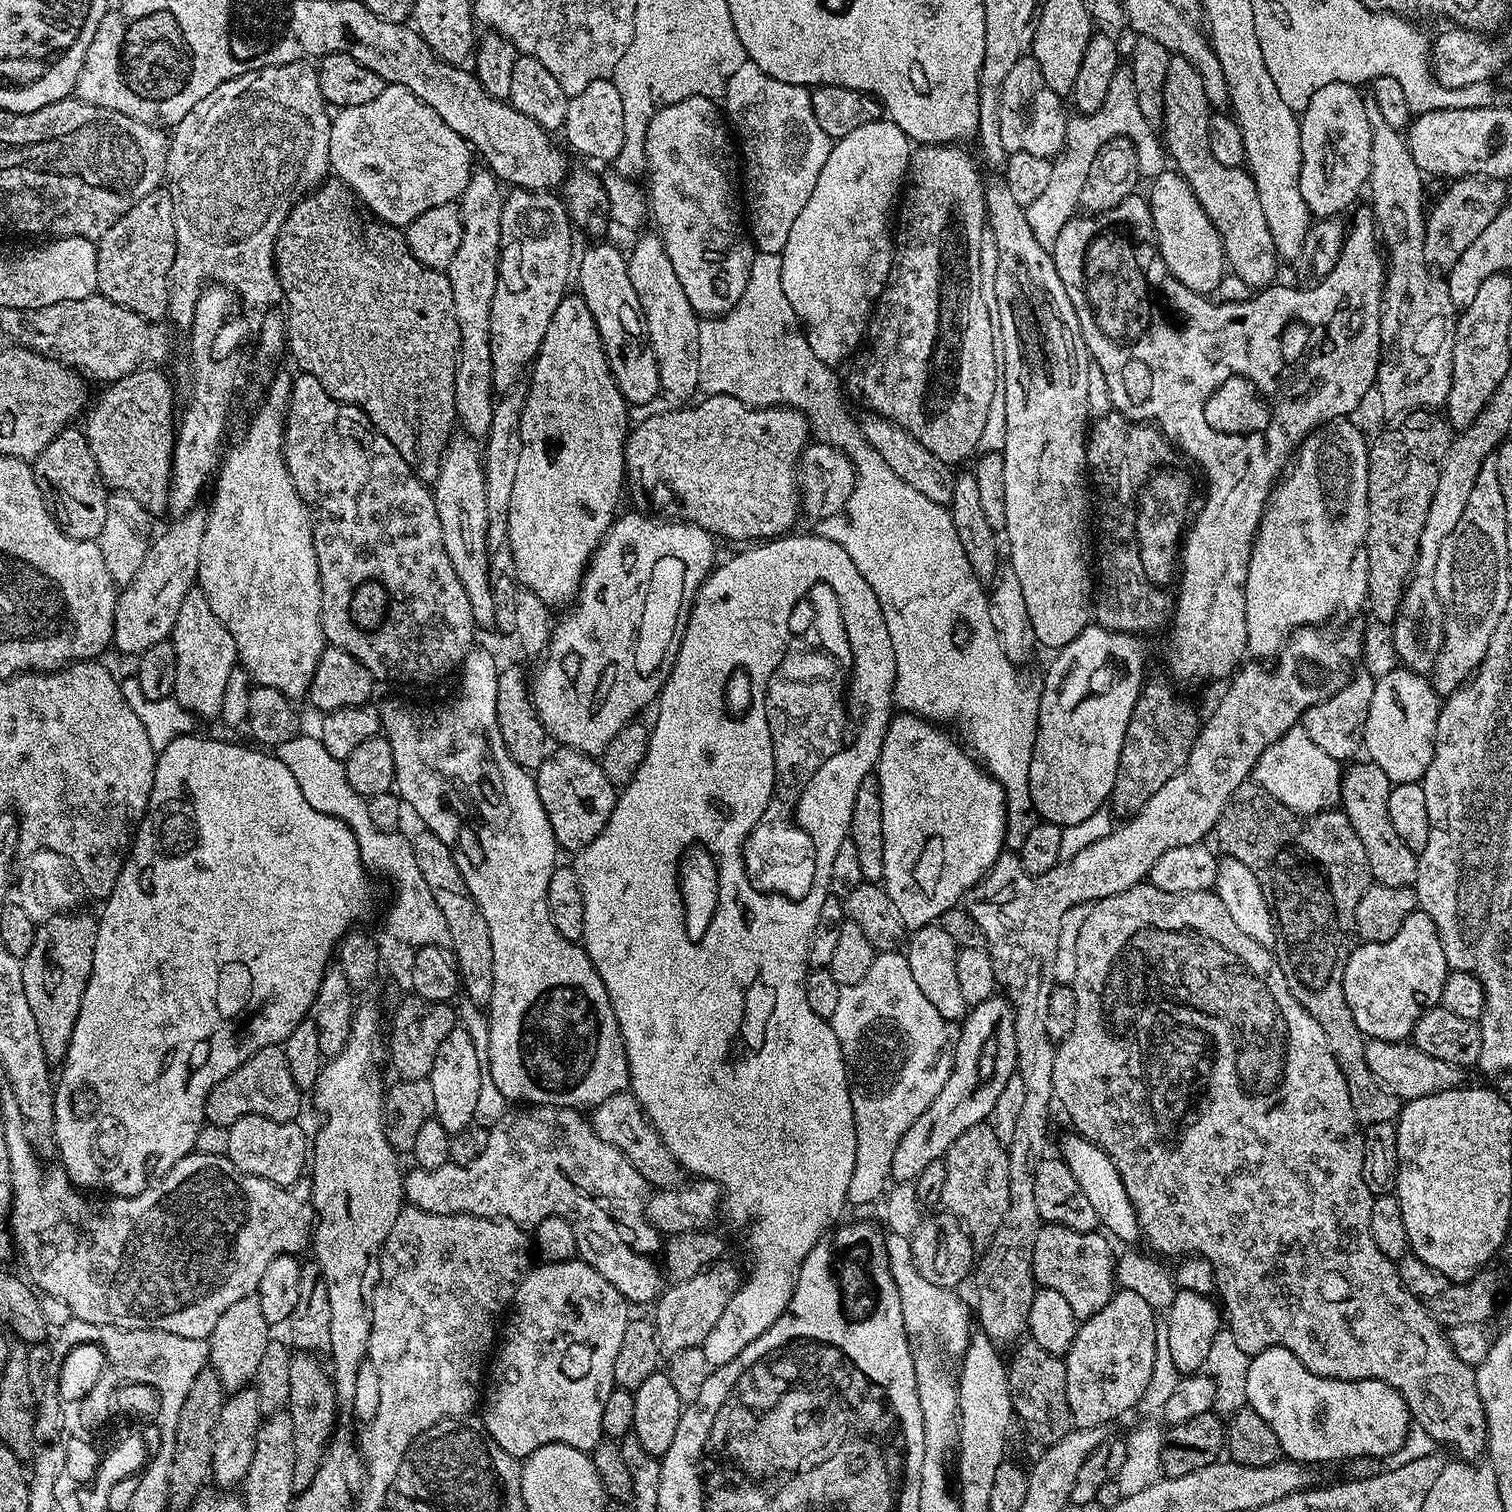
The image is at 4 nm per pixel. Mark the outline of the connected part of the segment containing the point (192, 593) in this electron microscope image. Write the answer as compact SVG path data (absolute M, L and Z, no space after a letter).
M199 586L191 588L186 594L186 598L183 599L170 639L176 655L176 673L174 674L172 696L196 718L201 718L201 716L219 717L226 682L229 681L230 672L238 666L238 653L230 630L226 630L226 626L222 626L218 614L214 614L214 610L210 610L210 602L206 602L206 594Z

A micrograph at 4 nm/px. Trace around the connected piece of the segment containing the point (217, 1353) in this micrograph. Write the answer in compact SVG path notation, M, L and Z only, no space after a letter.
M253 1294L246 1298L238 1298L222 1318L218 1318L218 1326L214 1326L208 1337L208 1364L218 1374L225 1393L239 1392L255 1381L258 1362L262 1362L262 1354L270 1339L270 1325L262 1315L262 1302Z

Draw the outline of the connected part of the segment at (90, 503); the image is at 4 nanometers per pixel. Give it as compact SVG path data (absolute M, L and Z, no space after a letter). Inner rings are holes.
M76 426L64 428L40 451L32 465L33 476L42 488L42 498L48 504L48 509L52 512L61 530L70 538L96 540L102 530L102 525L106 523L106 502L110 492L101 478L97 459L94 458L83 431Z

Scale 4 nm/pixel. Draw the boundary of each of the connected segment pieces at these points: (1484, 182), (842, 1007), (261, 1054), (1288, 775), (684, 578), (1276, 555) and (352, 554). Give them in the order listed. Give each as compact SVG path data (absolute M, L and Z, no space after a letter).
M1462 176L1453 179L1449 184L1452 185L1437 198L1433 208L1431 205L1424 221L1426 226L1426 258L1436 270L1452 268L1454 262L1458 262L1458 258L1466 250L1466 246L1470 246L1470 242L1474 242L1474 238L1478 238L1478 234L1482 234L1482 230L1486 230L1486 226L1490 226L1490 222L1494 222L1494 218L1498 218L1498 214L1504 209L1505 203L1509 199L1508 192L1504 189L1507 188L1505 181L1495 180L1489 176Z
M900 950L879 953L872 960L870 970L866 970L866 978L862 978L862 982L845 984L841 987L838 994L838 1006L834 1009L830 1023L834 1030L834 1040L838 1042L838 1046L842 1046L844 1065L848 1068L852 1090L852 1109L854 1110L854 1122L856 1123L856 1161L854 1162L854 1174L850 1174L848 1204L852 1206L854 1204L872 1204L876 1199L877 1203L889 1187L894 1154L902 1142L902 1134L906 1134L906 1130L910 1130L910 1126L914 1126L914 1122L918 1122L918 1118L922 1118L922 1114L930 1106L930 1102L934 1102L934 1098L938 1098L942 1086L946 1086L946 1082L950 1078L952 1058L946 1052L944 1056L944 1047L947 1044L949 1047L950 1044L950 1036L948 1040L949 1025L942 1018L942 1014L938 1014L938 1010L934 1010L932 1003L923 996L922 989L914 982L914 974L910 974L910 962L907 955Z
M283 1047L259 1048L249 1060L238 1066L238 1070L212 1087L208 1094L212 1113L206 1120L209 1125L217 1124L221 1130L231 1128L243 1116L265 1116L278 1122L295 1121L300 1112L300 1096L302 1089L296 1085L294 1078L290 1078L290 1066L286 1066Z
M1297 726L1282 734L1278 742L1274 742L1260 755L1254 769L1255 783L1260 784L1266 794L1278 798L1282 806L1286 806L1291 812L1299 812L1302 816L1327 812L1341 803L1341 775L1341 761L1330 758L1326 750L1314 746L1303 726Z
M640 510L631 511L625 514L624 520L623 516L613 520L608 531L604 533L599 549L593 552L592 559L588 561L588 567L584 569L584 579L580 581L580 589L576 592L574 603L567 609L569 612L561 620L559 618L555 621L552 637L548 639L548 649L539 661L539 663L541 662L540 669L537 670L536 677L533 675L530 680L532 704L536 707L538 718L544 723L545 733L550 734L551 739L553 736L557 740L555 742L557 745L573 748L593 758L603 757L610 738L614 738L614 734L618 734L618 730L633 723L639 717L636 715L651 700L653 703L659 697L665 680L672 673L672 667L688 625L688 615L692 612L692 603L696 601L696 592L714 567L714 559L712 560L714 538L709 532L702 530L696 524L677 522L672 518L653 518Z
M1348 418L1329 420L1321 424L1300 445L1287 469L1286 475L1272 489L1264 517L1260 519L1260 529L1256 531L1256 540L1252 544L1252 557L1246 574L1244 597L1246 598L1246 634L1248 635L1248 652L1253 657L1275 657L1280 649L1288 643L1288 637L1298 628L1320 626L1331 618L1335 612L1356 612L1365 607L1368 599L1368 559L1366 558L1366 530L1368 529L1368 450L1369 441L1364 441L1360 428Z
M300 372L292 382L292 393L290 394L290 402L288 403L288 418L284 421L284 458L288 465L288 473L294 482L294 486L298 490L298 494L304 499L305 504L314 506L312 541L316 547L316 561L318 562L318 574L320 575L320 621L322 622L325 641L327 641L331 647L346 650L346 654L358 658L358 662L362 662L362 666L366 666L366 670L370 670L370 674L377 681L413 680L416 684L428 684L431 680L442 679L447 672L453 671L452 673L455 673L457 669L463 665L466 654L472 651L474 647L474 641L472 641L472 639L475 638L476 632L478 633L478 625L475 622L475 614L471 612L470 598L466 596L466 590L463 589L462 582L458 580L458 576L454 572L454 566L450 564L450 558L447 557L446 547L443 545L442 527L439 526L438 511L435 510L435 498L430 491L429 485L423 484L416 474L410 470L410 466L406 466L402 454L398 454L398 450L394 450L390 438L383 436L383 434L372 425L370 418L361 408L355 408L353 404L340 404L334 398L330 398L330 394L326 394L326 390L322 390L322 382L318 382L318 378L314 378L305 372Z

